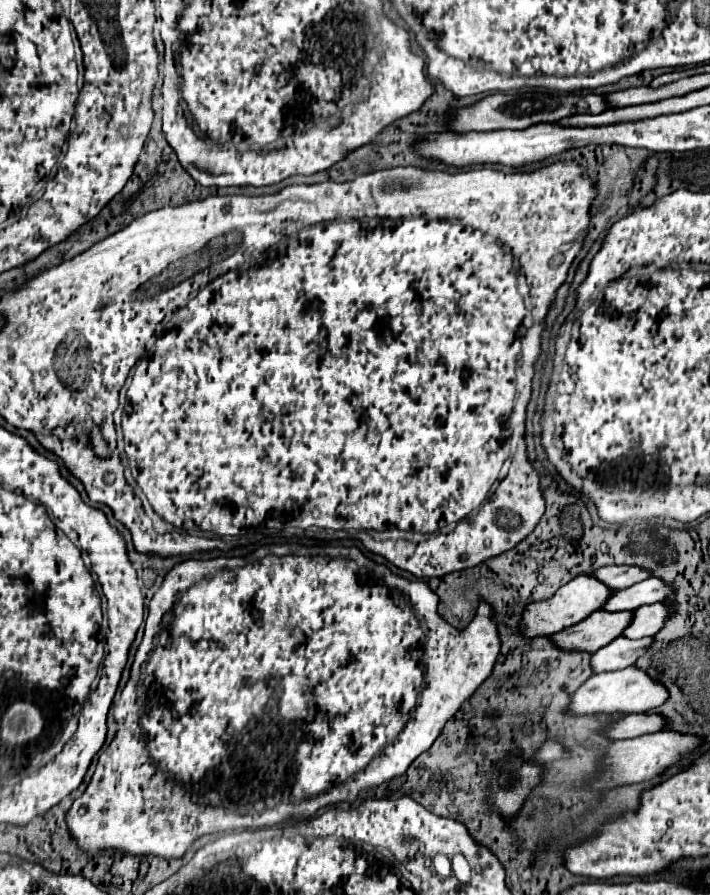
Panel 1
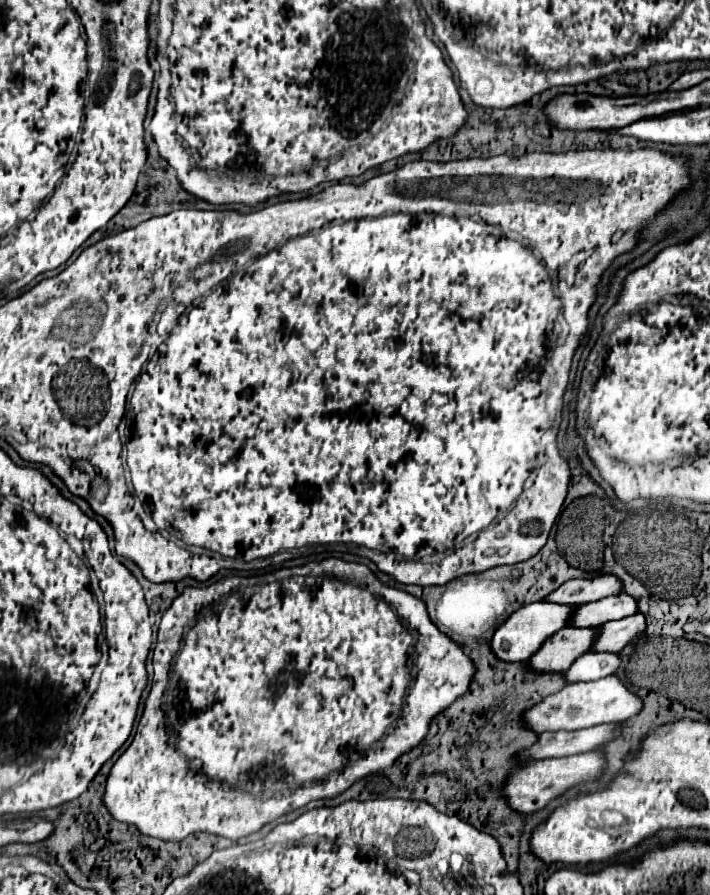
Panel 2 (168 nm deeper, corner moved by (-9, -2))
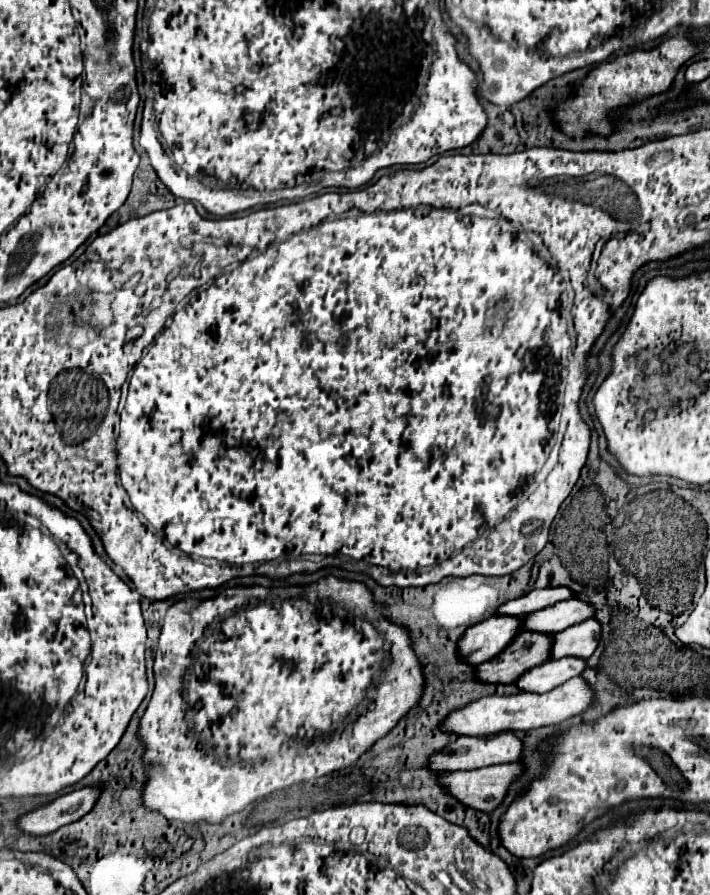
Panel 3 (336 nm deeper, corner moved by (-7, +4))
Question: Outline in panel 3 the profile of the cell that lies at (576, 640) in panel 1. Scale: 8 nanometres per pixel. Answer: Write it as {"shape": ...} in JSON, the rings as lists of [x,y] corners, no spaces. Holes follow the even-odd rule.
{"shape":[[[524,630],[524,634],[518,634],[516,642],[512,642],[502,654],[480,664],[478,676],[482,682],[492,684],[516,682],[524,672],[550,660],[548,646],[552,646],[550,634],[534,634]]]}

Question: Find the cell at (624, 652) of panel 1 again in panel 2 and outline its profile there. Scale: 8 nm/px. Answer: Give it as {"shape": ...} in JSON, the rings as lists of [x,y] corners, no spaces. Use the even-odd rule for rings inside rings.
{"shape":[[[586,652],[582,656],[578,656],[572,666],[562,674],[570,684],[572,682],[588,682],[588,680],[600,680],[604,676],[610,676],[612,672],[616,672],[620,664],[618,654],[594,654],[594,652]]]}

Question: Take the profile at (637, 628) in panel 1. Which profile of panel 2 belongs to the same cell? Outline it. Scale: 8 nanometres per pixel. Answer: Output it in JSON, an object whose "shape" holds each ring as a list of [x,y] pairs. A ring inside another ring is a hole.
{"shape":[[[632,614],[622,620],[606,622],[598,628],[590,652],[620,652],[632,638],[644,634],[646,620],[642,614]]]}

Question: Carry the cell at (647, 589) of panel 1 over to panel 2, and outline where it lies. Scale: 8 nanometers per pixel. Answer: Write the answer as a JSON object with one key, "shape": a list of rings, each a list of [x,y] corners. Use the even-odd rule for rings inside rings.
{"shape":[[[616,594],[598,602],[588,602],[574,608],[568,626],[574,628],[596,628],[610,620],[620,620],[636,612],[636,600],[628,594]]]}

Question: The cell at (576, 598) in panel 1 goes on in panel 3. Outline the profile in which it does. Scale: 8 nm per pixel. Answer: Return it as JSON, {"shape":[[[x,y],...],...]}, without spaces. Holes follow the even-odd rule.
{"shape":[[[492,616],[466,630],[460,640],[460,654],[474,666],[488,662],[496,658],[508,642],[514,642],[516,634],[522,632],[522,626],[522,616]]]}

